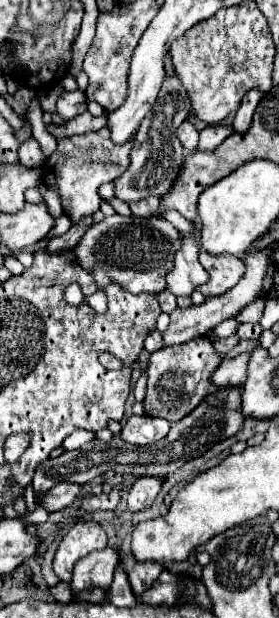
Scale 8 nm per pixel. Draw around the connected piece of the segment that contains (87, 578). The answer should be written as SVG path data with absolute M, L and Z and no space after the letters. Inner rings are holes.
M105 548L99 552L91 552L87 558L81 558L73 570L71 578L71 592L73 596L93 588L103 586L107 588L113 580L113 570L119 562L119 550L117 548Z

